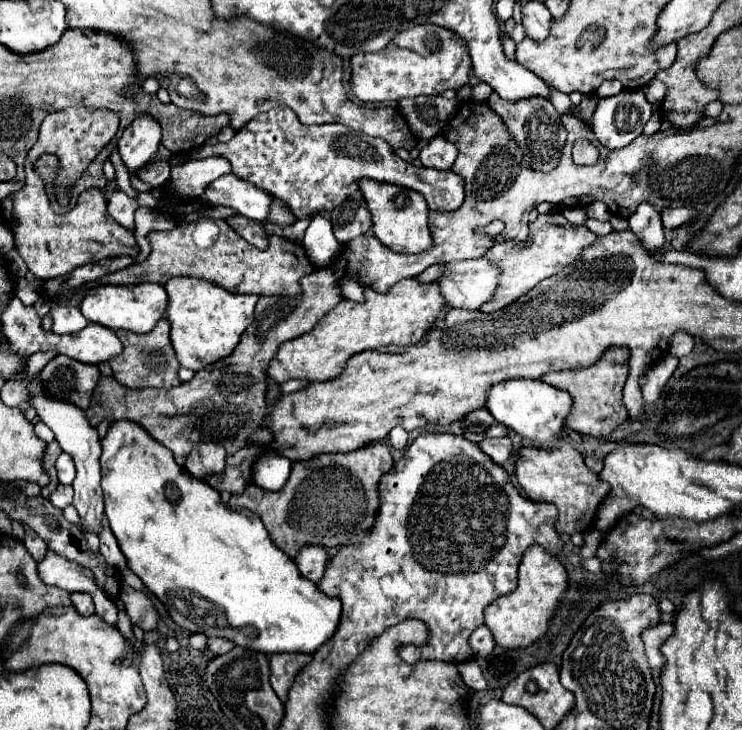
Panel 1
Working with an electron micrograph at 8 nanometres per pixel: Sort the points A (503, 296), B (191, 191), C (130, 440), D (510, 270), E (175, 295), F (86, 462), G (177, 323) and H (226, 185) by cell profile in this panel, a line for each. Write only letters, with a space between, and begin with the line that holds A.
A D
B
C
E G
F
H

